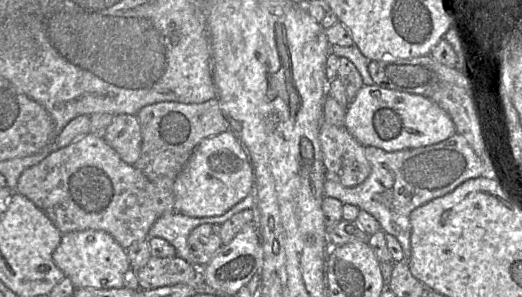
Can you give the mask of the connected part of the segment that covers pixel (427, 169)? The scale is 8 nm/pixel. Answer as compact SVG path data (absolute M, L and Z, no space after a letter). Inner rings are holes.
M458 133L433 145L394 152L365 146L364 152L371 164L371 172L365 181L354 187L345 187L338 182L326 180L324 196L336 198L343 204L352 204L370 213L380 223L381 230L397 238L403 250L403 260L407 264L411 256L410 214L414 209L452 192L468 179L481 176L494 179L492 169L484 165L467 140Z

